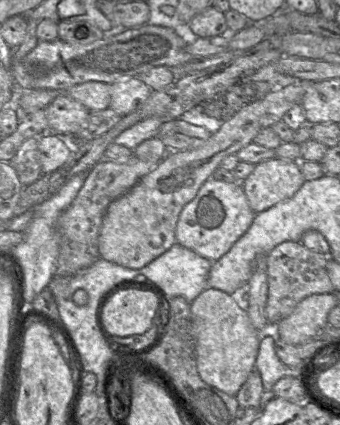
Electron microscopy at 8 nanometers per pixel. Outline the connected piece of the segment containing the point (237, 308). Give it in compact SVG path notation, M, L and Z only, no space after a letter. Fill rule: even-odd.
M207 287L191 302L191 317L199 376L206 384L236 396L255 368L262 335L250 322L247 301L242 294L240 302L221 290Z

